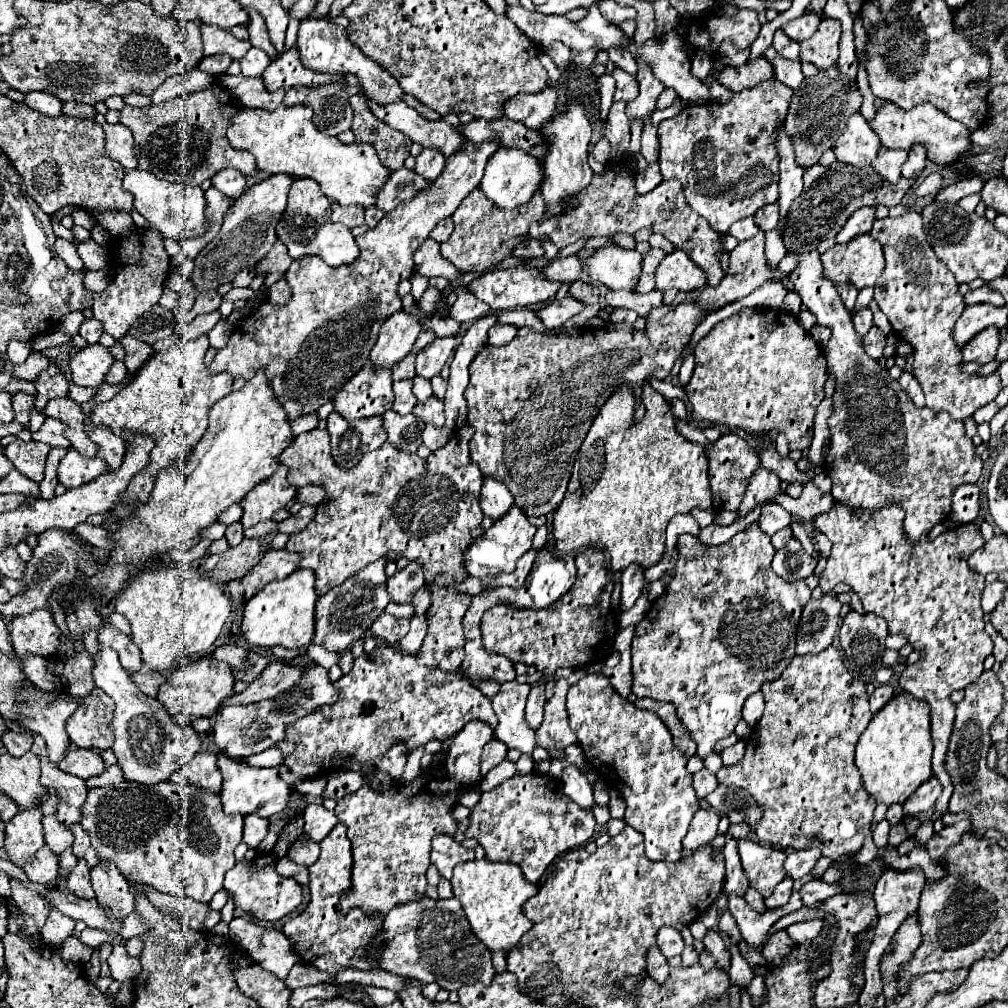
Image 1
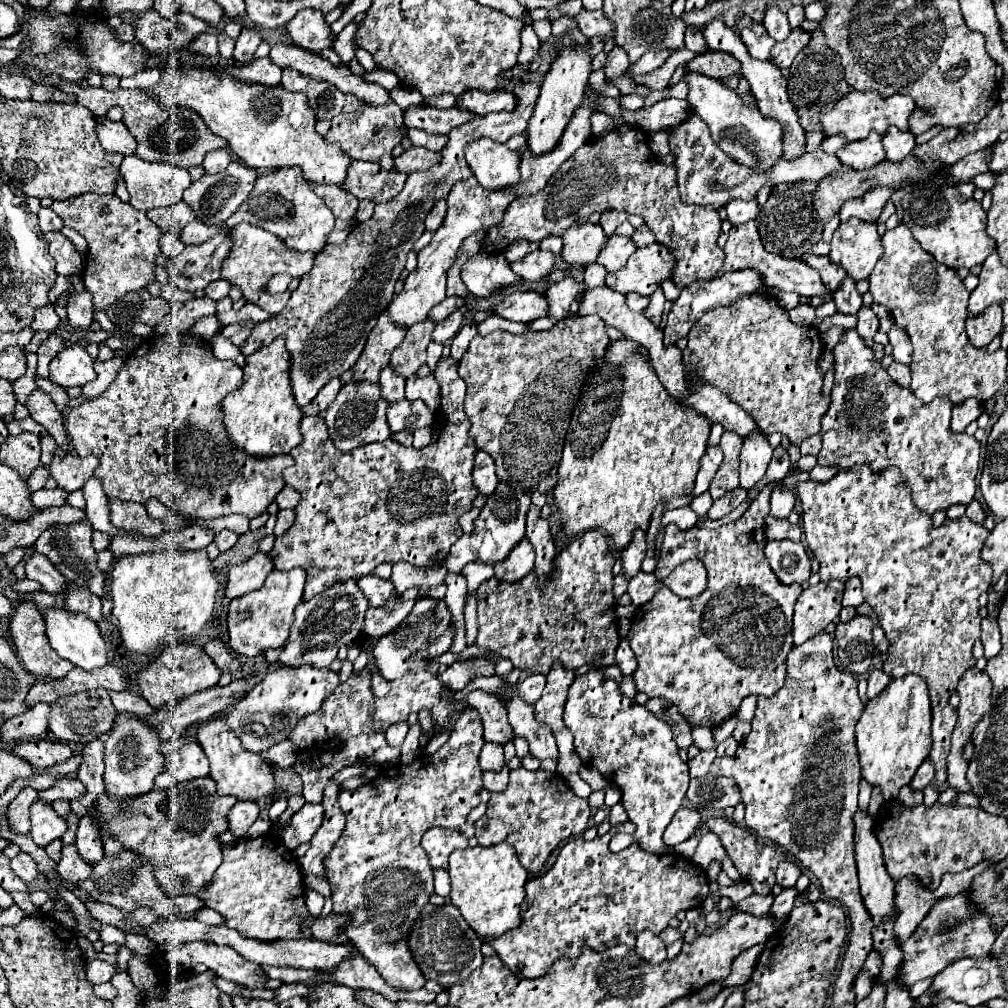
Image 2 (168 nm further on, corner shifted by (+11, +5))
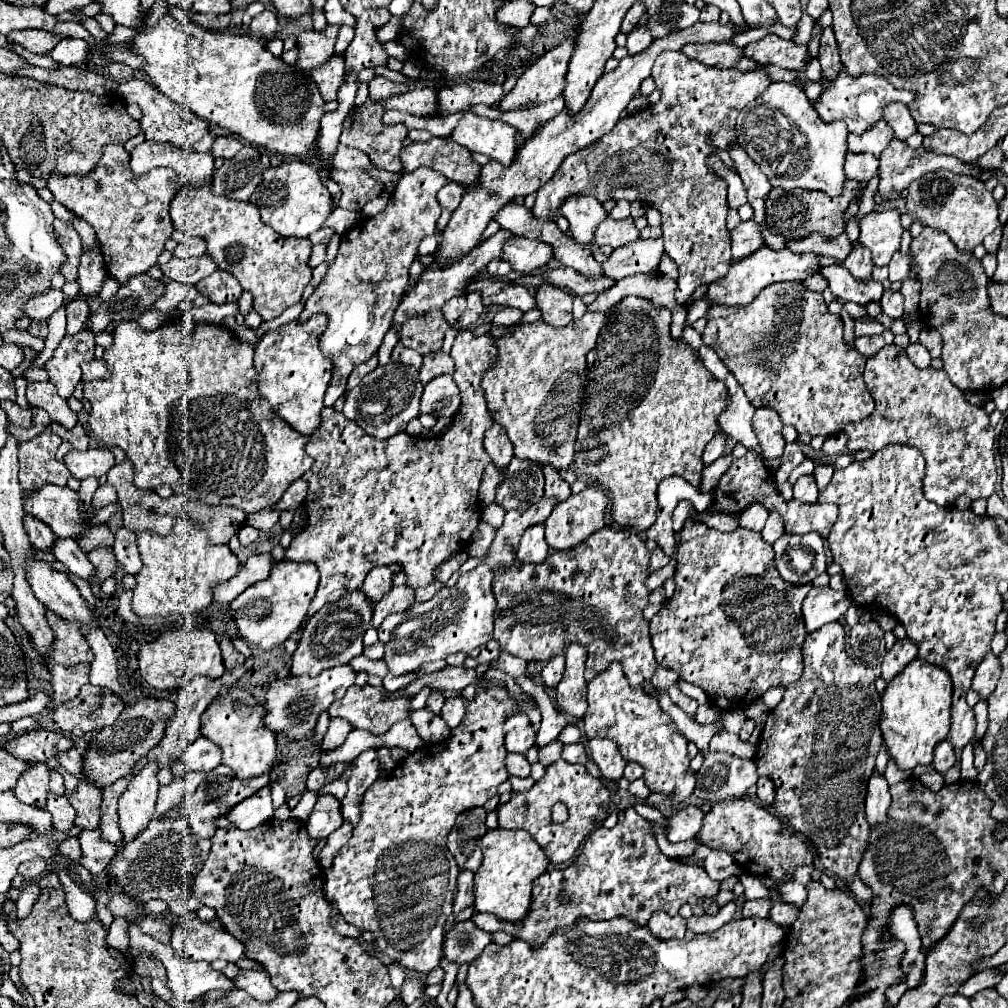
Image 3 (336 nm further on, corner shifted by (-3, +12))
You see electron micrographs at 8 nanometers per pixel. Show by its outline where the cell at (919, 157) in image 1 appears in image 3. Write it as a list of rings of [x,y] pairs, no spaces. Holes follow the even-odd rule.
[[[901,102],[887,104],[883,108],[883,120],[893,128],[895,138],[899,138],[899,140],[907,140],[911,134],[917,132],[917,124],[911,118],[909,108],[905,104],[901,104]]]

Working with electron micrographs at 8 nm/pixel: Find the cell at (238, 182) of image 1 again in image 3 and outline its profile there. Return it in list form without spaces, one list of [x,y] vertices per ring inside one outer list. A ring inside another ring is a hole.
[[[217,134],[211,152],[215,158],[233,158],[239,150],[243,148],[243,142],[237,136],[227,136],[227,134]]]

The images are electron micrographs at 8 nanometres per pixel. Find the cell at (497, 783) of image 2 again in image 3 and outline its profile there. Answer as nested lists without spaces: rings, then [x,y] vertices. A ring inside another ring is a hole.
[[[511,776],[509,782],[513,784],[515,792],[527,792],[527,790],[531,790],[535,786],[533,778],[515,778],[515,776]]]

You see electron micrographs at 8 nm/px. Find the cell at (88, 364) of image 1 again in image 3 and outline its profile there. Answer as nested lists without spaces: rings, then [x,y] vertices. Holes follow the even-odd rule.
[[[81,330],[73,336],[63,336],[61,344],[53,352],[53,358],[43,366],[43,370],[49,374],[49,380],[57,386],[59,396],[65,400],[73,396],[73,390],[81,380],[81,364],[93,360],[93,338],[95,334],[89,330]]]

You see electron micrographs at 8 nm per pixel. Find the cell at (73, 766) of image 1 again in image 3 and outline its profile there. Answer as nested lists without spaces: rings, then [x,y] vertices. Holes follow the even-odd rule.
[[[49,730],[25,732],[3,744],[3,748],[11,756],[25,760],[25,762],[49,762],[59,752],[69,750],[71,746],[73,746],[71,738],[67,738],[59,732],[49,732]]]

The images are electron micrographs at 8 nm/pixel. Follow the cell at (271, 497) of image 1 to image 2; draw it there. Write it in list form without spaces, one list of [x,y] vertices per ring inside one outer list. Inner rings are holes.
[[[153,335],[143,339],[129,353],[117,379],[99,397],[69,411],[67,431],[81,457],[91,453],[99,457],[99,467],[93,477],[101,481],[109,499],[135,503],[159,499],[171,511],[193,515],[203,521],[231,513],[241,513],[253,519],[267,511],[267,505],[285,487],[283,469],[293,465],[293,457],[285,455],[269,457],[269,461],[245,461],[241,467],[229,471],[229,447],[221,433],[221,411],[217,409],[217,403],[233,389],[239,389],[241,383],[241,367],[233,361],[217,359],[209,341],[193,335],[173,335],[173,341],[171,335]]]

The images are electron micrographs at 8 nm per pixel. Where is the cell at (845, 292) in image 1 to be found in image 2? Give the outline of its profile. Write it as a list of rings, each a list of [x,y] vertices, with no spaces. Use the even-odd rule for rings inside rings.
[[[803,255],[801,259],[805,259],[805,263],[813,265],[813,269],[819,271],[821,279],[823,279],[823,285],[829,289],[829,291],[837,291],[841,281],[847,277],[845,269],[841,269],[839,265],[831,265],[827,257],[817,257],[817,255]]]

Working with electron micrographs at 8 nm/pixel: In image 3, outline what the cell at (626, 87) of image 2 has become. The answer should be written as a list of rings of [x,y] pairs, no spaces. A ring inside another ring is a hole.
[[[643,24],[643,26],[635,26],[635,28],[627,34],[627,50],[629,50],[629,54],[637,54],[637,52],[645,50],[645,48],[651,44],[651,40],[653,40],[653,36],[651,36],[651,32],[647,30],[645,24]]]

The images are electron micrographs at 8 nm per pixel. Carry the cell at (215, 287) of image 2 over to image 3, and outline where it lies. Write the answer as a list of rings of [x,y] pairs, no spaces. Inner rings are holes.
[[[221,269],[215,271],[211,276],[207,276],[207,278],[203,278],[195,288],[203,296],[207,296],[209,302],[215,304],[235,302],[243,292],[237,278]]]

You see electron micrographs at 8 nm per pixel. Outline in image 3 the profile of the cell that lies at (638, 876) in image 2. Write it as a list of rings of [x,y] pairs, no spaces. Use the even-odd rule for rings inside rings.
[[[627,808],[625,820],[619,822],[615,828],[609,830],[601,826],[591,832],[583,846],[583,852],[577,856],[577,862],[563,870],[545,872],[533,882],[533,900],[529,914],[523,918],[523,922],[503,922],[493,914],[481,912],[475,912],[471,920],[481,930],[503,930],[513,934],[515,938],[529,942],[531,946],[541,946],[555,930],[573,926],[575,920],[581,916],[589,916],[591,920],[611,920],[615,916],[625,916],[643,926],[659,908],[675,916],[691,896],[715,898],[717,894],[719,882],[711,880],[705,868],[687,866],[679,860],[667,858],[655,842],[651,824],[641,818],[633,808]],[[561,892],[573,894],[571,906],[563,906],[557,900]]]

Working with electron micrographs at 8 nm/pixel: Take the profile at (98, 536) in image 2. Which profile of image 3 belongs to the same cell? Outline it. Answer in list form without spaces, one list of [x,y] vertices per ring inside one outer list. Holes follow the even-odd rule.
[[[99,524],[99,526],[93,526],[91,530],[85,532],[83,540],[77,540],[79,548],[86,554],[91,552],[95,546],[107,546],[107,544],[113,544],[113,536],[111,532],[105,528],[105,524]]]

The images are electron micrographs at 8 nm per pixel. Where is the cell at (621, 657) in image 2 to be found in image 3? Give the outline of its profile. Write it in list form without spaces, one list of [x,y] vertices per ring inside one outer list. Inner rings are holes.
[[[657,668],[657,672],[653,674],[653,680],[651,684],[657,688],[657,690],[669,690],[673,684],[677,684],[681,678],[673,672],[673,670],[665,670],[665,668]]]

